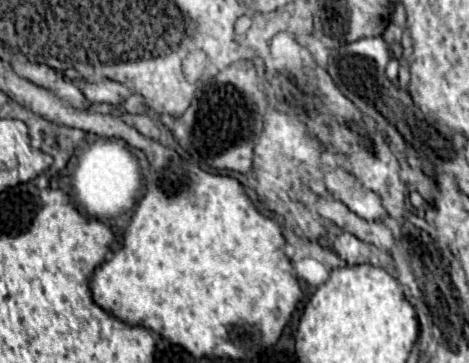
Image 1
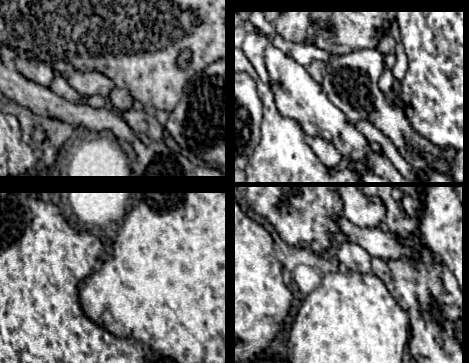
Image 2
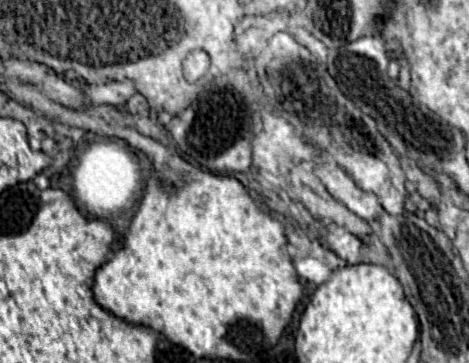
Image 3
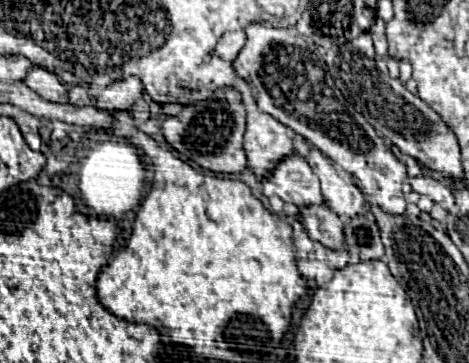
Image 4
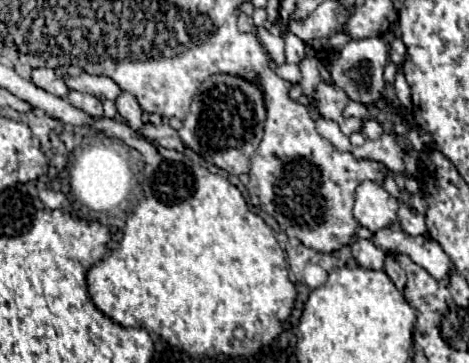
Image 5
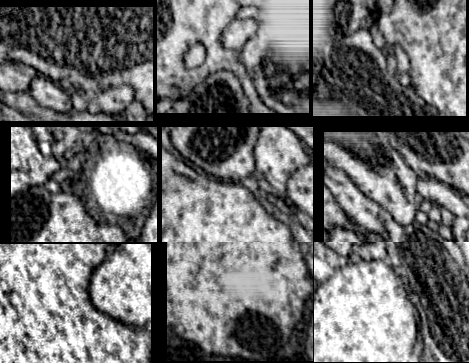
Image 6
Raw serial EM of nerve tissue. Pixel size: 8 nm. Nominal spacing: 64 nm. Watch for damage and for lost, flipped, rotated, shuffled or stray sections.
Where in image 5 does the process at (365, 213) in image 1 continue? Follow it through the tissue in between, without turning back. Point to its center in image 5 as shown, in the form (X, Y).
(374, 206)

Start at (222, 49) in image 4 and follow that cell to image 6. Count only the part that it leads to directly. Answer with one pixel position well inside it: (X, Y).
(238, 31)

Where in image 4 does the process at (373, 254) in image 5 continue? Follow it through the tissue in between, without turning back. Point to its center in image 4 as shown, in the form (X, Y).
(327, 228)

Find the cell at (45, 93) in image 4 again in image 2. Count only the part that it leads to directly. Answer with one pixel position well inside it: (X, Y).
(60, 86)

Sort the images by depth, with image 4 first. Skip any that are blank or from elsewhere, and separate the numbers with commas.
4, 6, 3, 1, 2, 5

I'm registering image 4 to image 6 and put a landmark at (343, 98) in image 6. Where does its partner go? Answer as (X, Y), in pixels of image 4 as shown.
(346, 103)

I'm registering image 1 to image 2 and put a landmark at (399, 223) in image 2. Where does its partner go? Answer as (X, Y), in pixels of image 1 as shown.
(407, 218)

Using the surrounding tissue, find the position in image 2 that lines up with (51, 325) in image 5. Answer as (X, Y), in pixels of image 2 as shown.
(41, 336)

